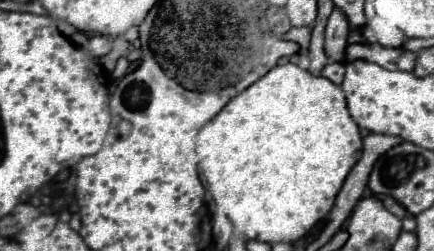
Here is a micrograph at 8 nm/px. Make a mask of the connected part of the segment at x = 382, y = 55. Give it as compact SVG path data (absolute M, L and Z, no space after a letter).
M378 43L372 45L348 45L346 49L346 61L354 59L366 59L372 63L378 63L380 67L386 67L390 71L412 71L416 53L410 53L406 49L388 49Z

